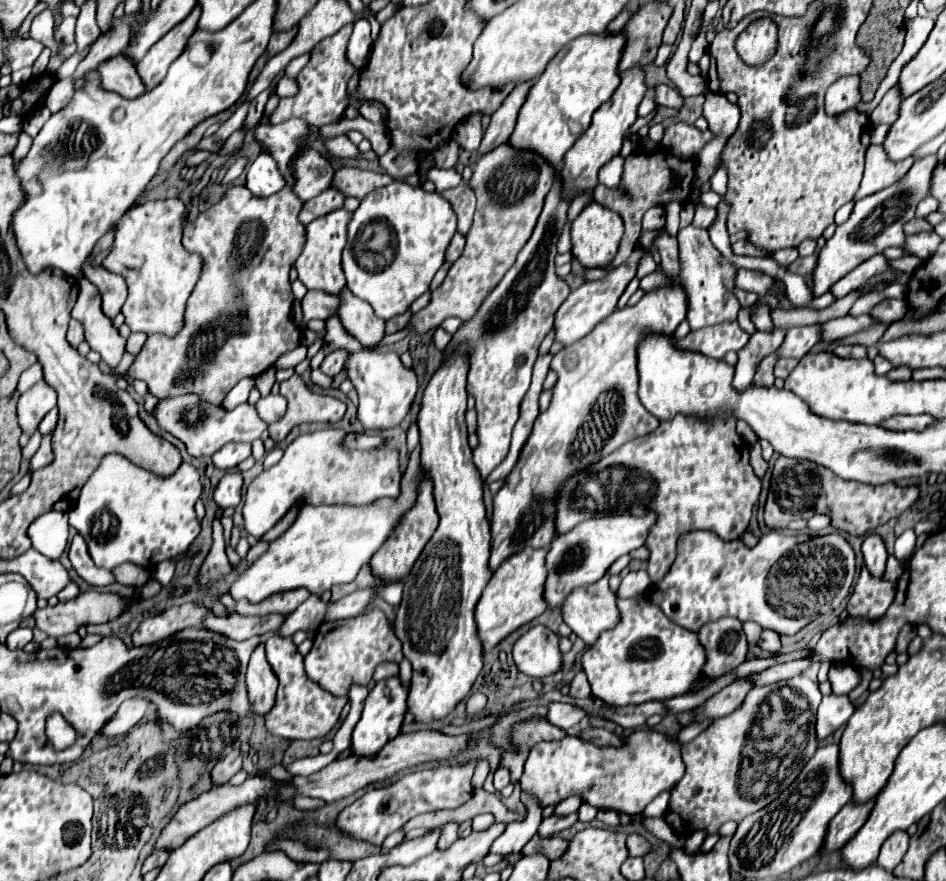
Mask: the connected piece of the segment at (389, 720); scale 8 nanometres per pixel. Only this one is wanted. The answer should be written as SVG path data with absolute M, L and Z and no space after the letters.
M392 677L388 681L378 681L376 687L370 691L362 719L356 723L352 731L352 741L350 741L350 751L354 757L372 757L372 753L378 753L388 741L392 741L402 725L404 713L406 713L406 689L402 687L398 677Z

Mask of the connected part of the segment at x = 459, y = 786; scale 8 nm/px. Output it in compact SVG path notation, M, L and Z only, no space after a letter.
M474 763L466 765L442 765L438 769L422 769L410 775L404 775L396 783L380 789L366 791L360 799L356 799L352 805L348 805L336 819L336 827L342 833L348 833L352 837L370 841L372 845L382 845L382 841L400 829L408 819L436 811L436 809L454 809L464 805L472 797L472 773Z

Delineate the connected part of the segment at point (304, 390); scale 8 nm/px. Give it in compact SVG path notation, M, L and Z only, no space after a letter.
M298 375L282 381L280 393L288 399L288 411L280 421L272 423L270 437L284 439L292 427L302 423L336 423L346 413L346 403L314 393Z

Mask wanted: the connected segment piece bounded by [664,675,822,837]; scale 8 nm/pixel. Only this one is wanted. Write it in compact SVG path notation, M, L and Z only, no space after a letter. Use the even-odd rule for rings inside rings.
M798 675L794 679L788 681L778 681L774 685L766 685L766 687L752 687L744 699L744 703L732 711L726 717L716 719L708 729L704 729L694 741L690 741L688 745L682 747L682 759L686 763L686 775L680 779L680 783L670 791L670 805L668 805L668 813L664 815L668 825L674 829L676 835L680 837L688 837L694 831L706 831L708 835L718 833L718 829L726 823L726 821L734 821L740 823L746 815L752 815L756 811L760 811L762 807L766 807L770 801L774 801L800 773L800 769L806 765L806 761L816 753L818 749L818 741L816 741L816 709L820 705L820 691L818 691L818 683L806 679L804 675ZM778 687L792 687L792 691L798 691L798 697L802 697L802 701L808 701L808 709L804 711L804 715L808 715L806 719L798 721L796 729L806 729L806 739L798 741L798 745L790 745L790 755L788 761L782 761L782 765L778 763L776 767L780 771L776 771L776 775L772 777L764 777L764 783L758 781L760 789L756 789L754 793L744 793L738 787L740 781L740 771L742 771L742 749L746 745L746 737L750 733L750 727L760 711L760 703Z

